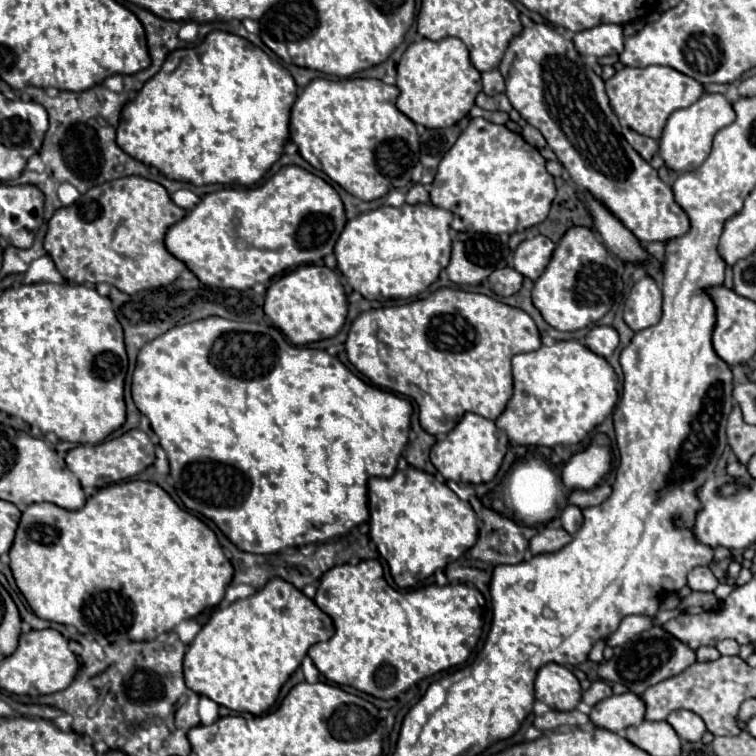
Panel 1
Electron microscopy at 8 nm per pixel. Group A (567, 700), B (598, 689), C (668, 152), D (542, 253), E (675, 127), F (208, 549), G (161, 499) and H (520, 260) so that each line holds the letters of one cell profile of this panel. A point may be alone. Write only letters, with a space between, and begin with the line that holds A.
A
B
C E
D H
F G

